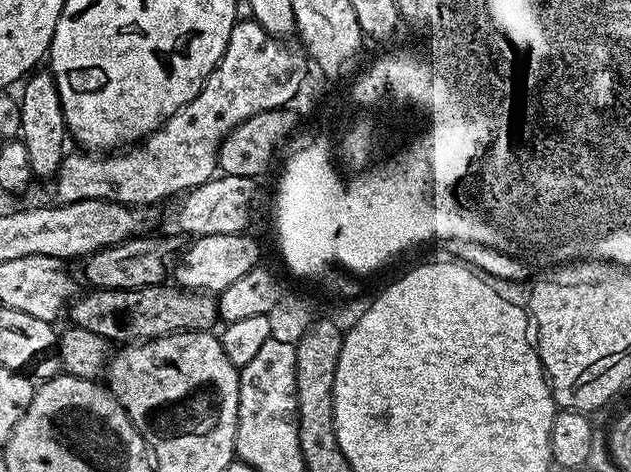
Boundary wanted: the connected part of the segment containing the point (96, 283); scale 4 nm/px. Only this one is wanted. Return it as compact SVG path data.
M136 236L126 242L98 250L82 259L83 278L88 287L96 290L131 290L145 288L147 285L161 285L169 278L169 271L180 253L180 239L175 236L147 238Z

